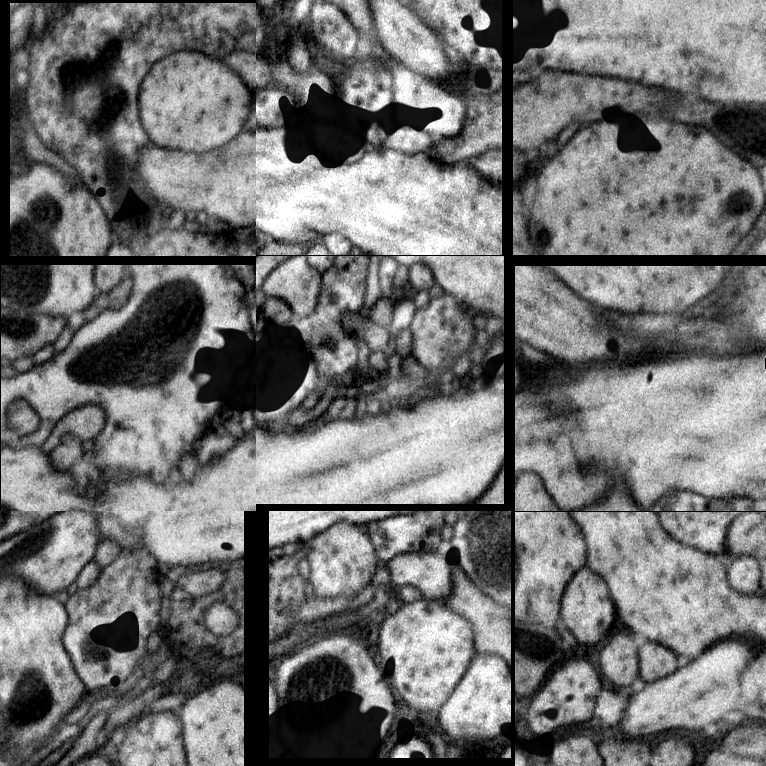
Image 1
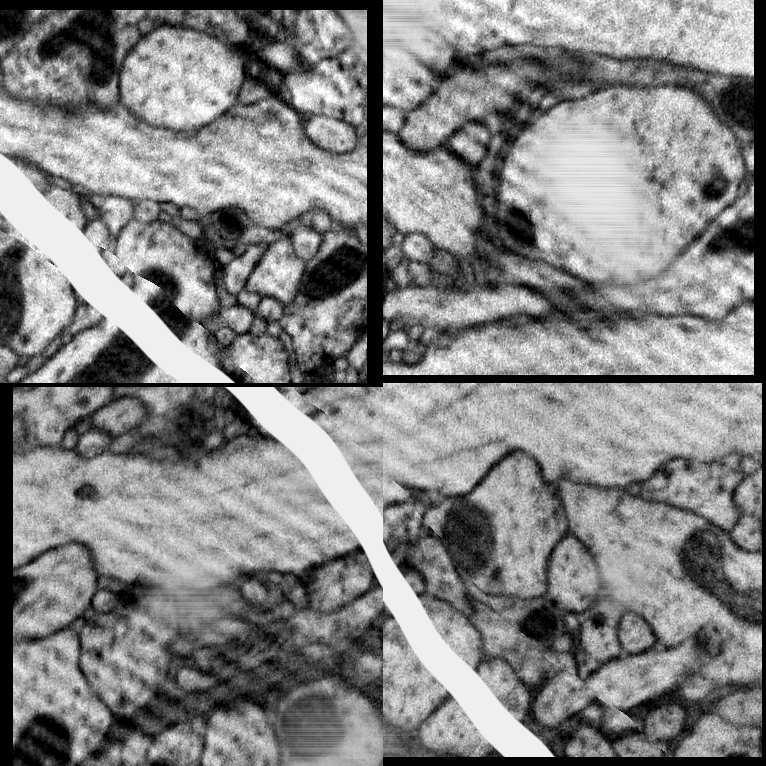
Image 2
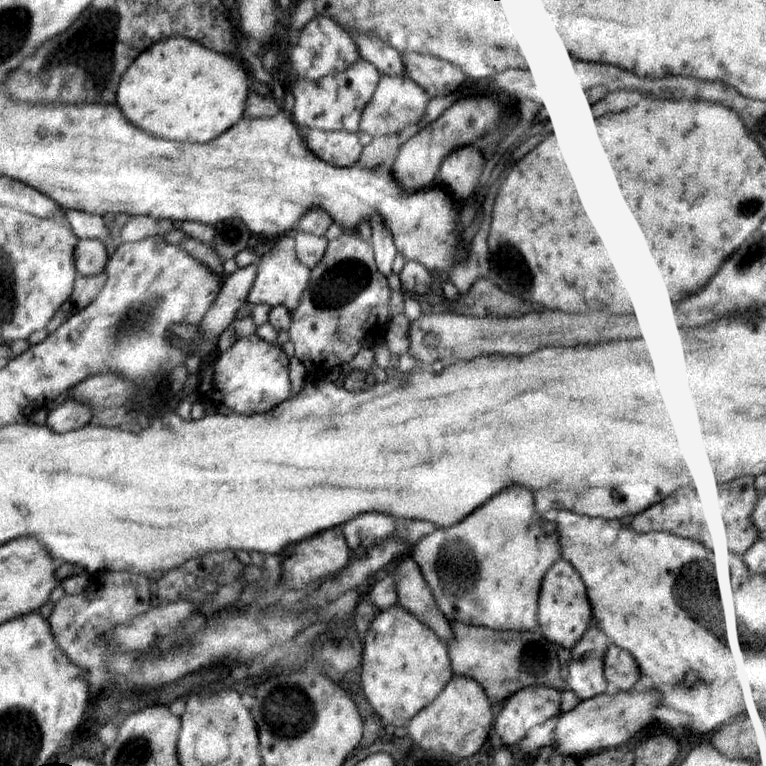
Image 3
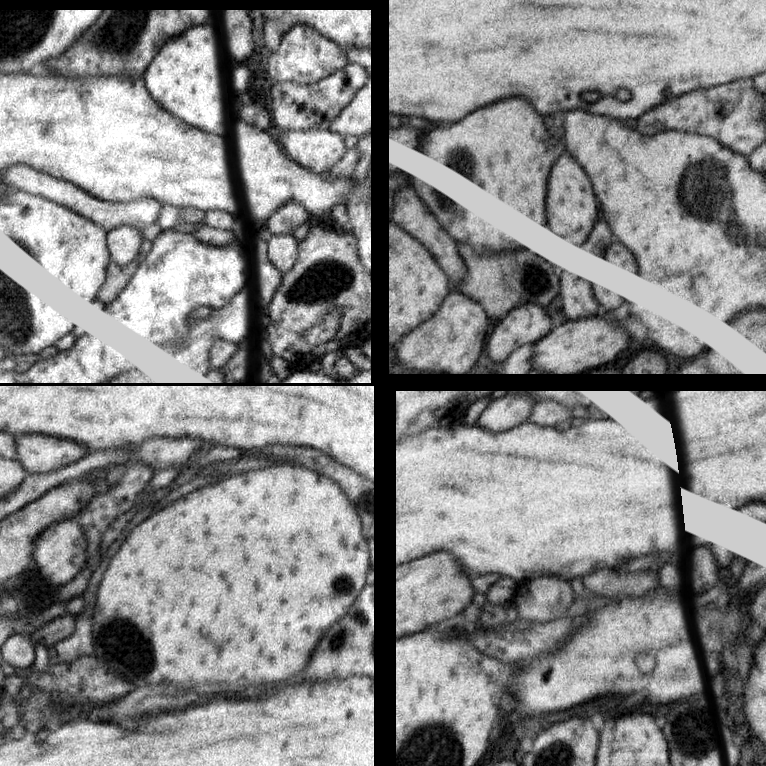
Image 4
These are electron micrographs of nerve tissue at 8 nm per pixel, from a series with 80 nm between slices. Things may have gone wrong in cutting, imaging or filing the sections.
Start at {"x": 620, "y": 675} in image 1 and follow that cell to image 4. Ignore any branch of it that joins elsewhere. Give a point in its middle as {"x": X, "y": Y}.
{"x": 576, "y": 292}

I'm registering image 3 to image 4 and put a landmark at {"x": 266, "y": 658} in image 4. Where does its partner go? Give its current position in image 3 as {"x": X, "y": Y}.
{"x": 672, "y": 280}

